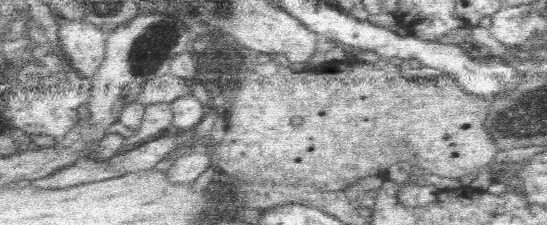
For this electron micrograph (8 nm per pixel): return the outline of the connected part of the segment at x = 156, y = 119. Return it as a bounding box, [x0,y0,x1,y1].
[123,104,173,152]

